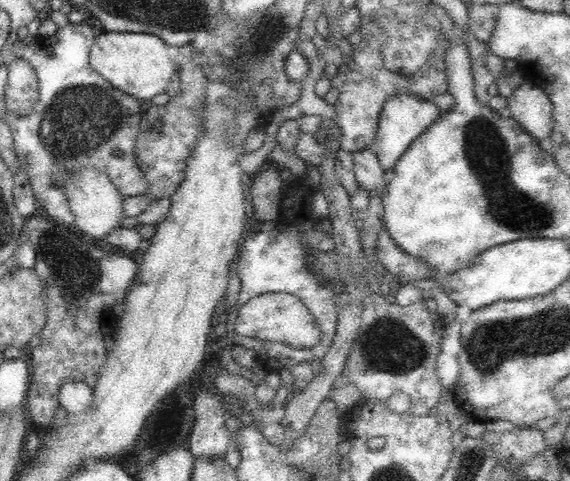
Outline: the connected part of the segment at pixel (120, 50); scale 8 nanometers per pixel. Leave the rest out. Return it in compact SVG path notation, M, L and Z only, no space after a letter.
M107 32L94 40L90 49L90 68L107 82L111 82L115 89L143 102L164 94L171 77L176 73L177 62L172 60L168 49L168 44L153 34Z

